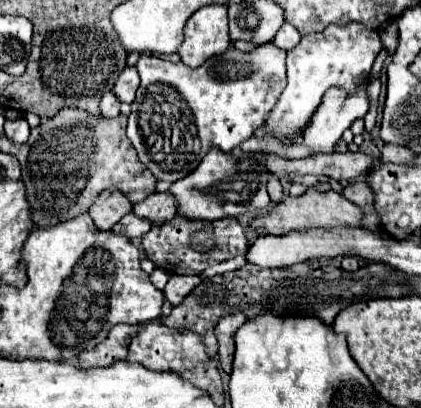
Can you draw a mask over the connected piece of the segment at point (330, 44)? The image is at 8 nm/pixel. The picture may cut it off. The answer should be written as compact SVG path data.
M362 23L348 25L328 25L322 33L308 33L300 39L296 47L288 51L288 85L280 95L274 111L268 117L268 131L274 137L290 139L300 131L308 119L318 109L322 95L338 85L346 91L356 91L358 83L370 75L372 63L378 53L384 49L376 29L368 29Z

